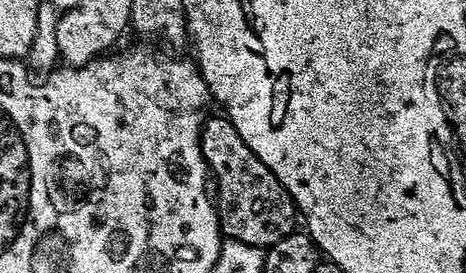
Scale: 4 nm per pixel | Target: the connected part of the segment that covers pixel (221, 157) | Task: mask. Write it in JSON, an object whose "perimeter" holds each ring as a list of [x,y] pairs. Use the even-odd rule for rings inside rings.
{"perimeter":[[[209,115],[200,127],[200,149],[214,181],[214,203],[221,233],[229,240],[267,250],[274,242],[282,242],[282,238],[297,231],[296,203],[282,182],[274,178],[266,162],[259,160],[254,150],[242,142],[242,134],[234,130],[227,115],[219,115]]]}

